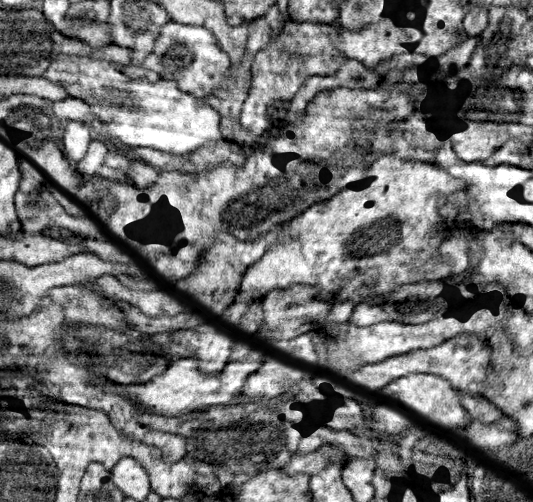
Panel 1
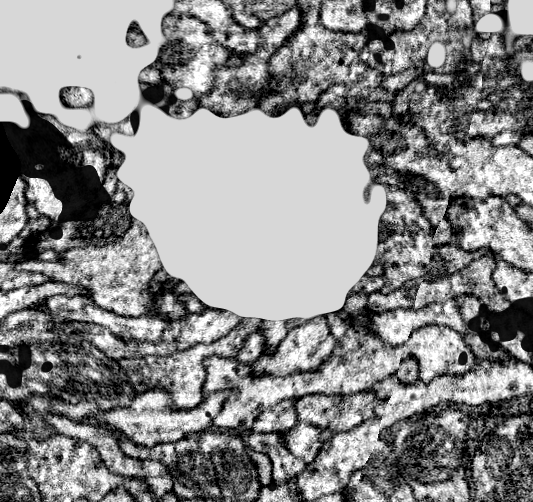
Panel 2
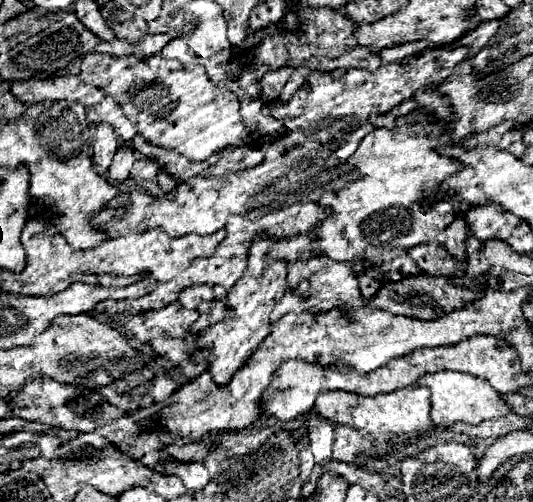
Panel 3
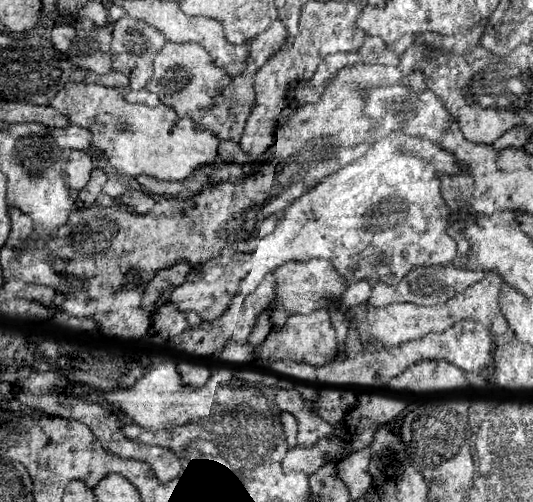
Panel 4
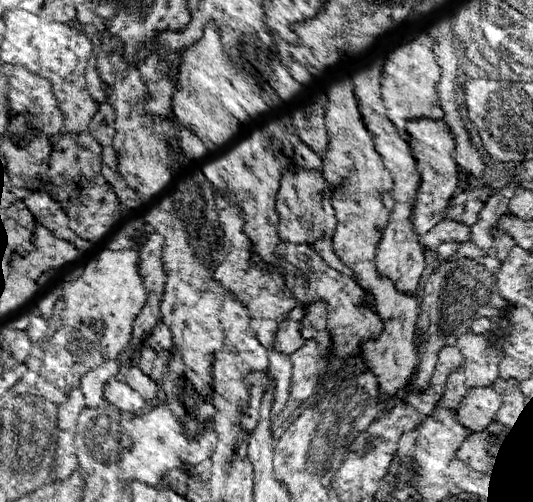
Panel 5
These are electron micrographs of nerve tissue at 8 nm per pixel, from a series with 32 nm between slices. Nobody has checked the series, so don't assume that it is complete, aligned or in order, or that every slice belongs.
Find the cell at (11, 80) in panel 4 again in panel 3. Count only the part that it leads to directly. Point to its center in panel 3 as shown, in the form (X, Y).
(23, 42)

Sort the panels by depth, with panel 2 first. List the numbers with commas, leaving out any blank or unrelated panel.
2, 4, 1, 5, 3

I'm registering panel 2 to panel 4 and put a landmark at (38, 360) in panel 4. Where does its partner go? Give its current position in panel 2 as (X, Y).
(32, 378)

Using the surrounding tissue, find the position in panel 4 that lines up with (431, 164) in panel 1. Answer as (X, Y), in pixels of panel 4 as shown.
(438, 143)

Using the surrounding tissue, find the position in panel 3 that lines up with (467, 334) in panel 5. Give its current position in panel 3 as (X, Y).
(220, 494)

